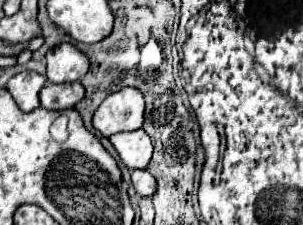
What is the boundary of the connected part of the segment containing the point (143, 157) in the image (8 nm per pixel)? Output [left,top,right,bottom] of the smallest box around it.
[109,129,153,169]

